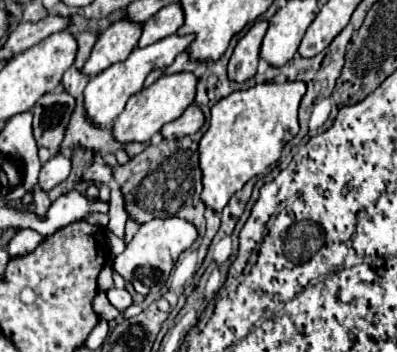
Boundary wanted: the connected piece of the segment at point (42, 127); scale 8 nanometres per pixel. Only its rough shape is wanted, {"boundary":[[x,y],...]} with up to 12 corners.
{"boundary":[[64,88],[30,108],[40,148],[58,152],[76,98]]}

